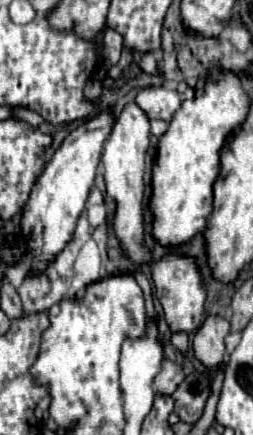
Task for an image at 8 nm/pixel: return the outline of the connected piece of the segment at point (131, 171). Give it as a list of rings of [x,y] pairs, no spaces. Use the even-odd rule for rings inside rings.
[[[130,102],[124,106],[120,116],[114,122],[114,128],[104,144],[102,152],[102,166],[104,166],[104,180],[108,196],[112,196],[118,204],[114,230],[122,242],[122,248],[134,262],[150,262],[148,250],[140,244],[142,242],[142,196],[144,196],[144,158],[150,144],[150,118],[138,104]]]

